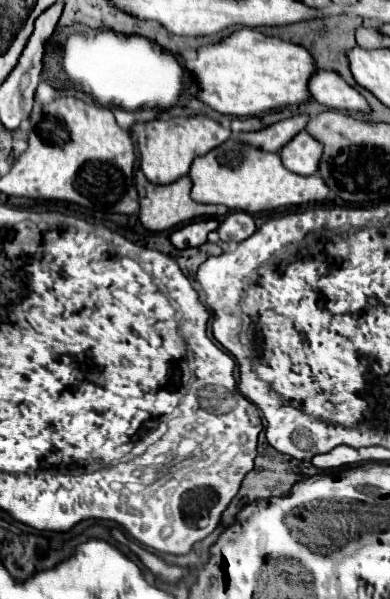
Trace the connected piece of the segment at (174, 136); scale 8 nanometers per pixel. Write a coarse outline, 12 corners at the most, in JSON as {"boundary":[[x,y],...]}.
{"boundary":[[208,116],[136,122],[152,184],[188,174],[230,138]]}

